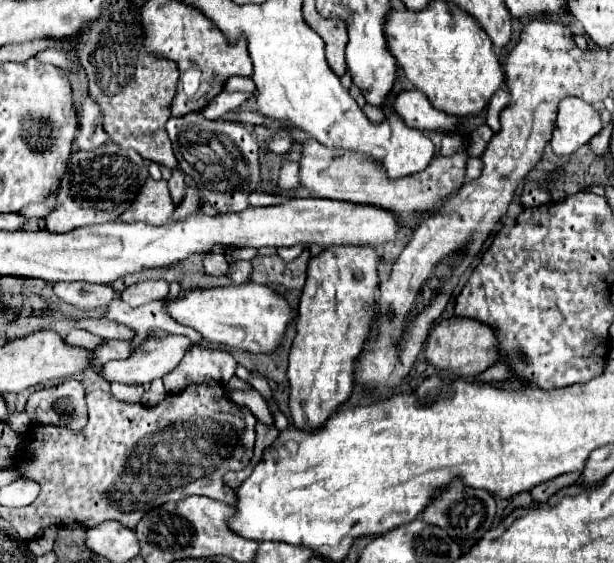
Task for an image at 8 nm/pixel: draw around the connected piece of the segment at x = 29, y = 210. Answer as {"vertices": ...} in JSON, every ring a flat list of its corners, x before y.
{"vertices":[[35,204,35,206,27,206,27,208,23,208,25,210,25,214,23,216,27,216,27,218,31,218,31,216,37,216,37,218,43,218,45,214,49,214,49,210,51,210,53,206,49,206,49,204]]}

